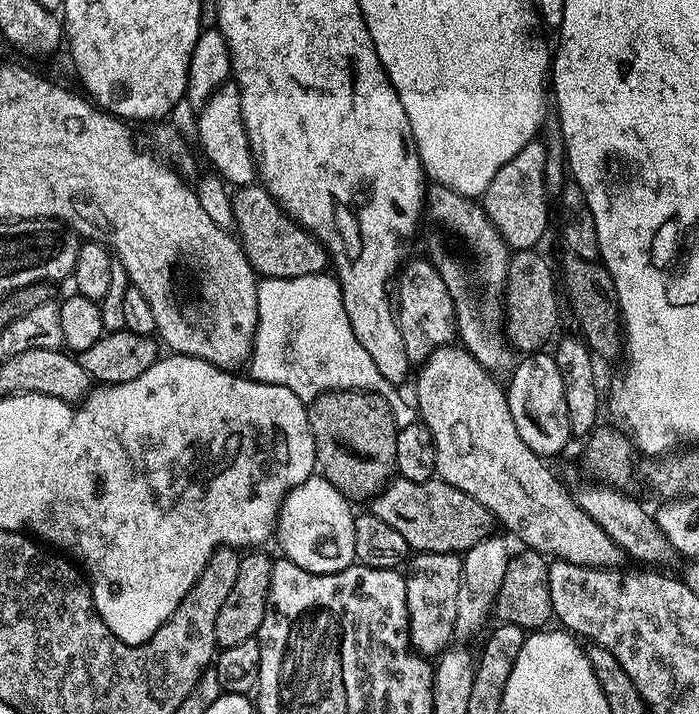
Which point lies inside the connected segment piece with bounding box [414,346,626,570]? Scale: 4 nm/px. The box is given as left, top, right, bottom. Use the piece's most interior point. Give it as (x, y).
(478, 451)

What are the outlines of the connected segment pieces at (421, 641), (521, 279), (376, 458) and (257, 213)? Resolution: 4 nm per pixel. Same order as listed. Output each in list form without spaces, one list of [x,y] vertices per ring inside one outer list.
[[[421,552],[411,557],[411,564],[412,576],[407,577],[410,638],[419,649],[421,646],[420,650],[427,657],[432,658],[443,653],[451,645],[448,643],[454,640],[464,561],[455,552]]]
[[[516,250],[508,257],[508,273],[504,276],[504,332],[520,354],[539,352],[556,328],[556,300],[552,274],[546,261],[536,250]]]
[[[371,391],[324,392],[308,408],[319,471],[349,501],[371,501],[397,475],[395,458],[398,425],[395,414],[378,393]]]
[[[259,183],[237,187],[231,193],[231,201],[235,235],[257,277],[299,278],[323,273],[329,267],[330,257],[322,245],[314,236],[309,236],[295,220],[291,220],[280,209],[275,198]]]

